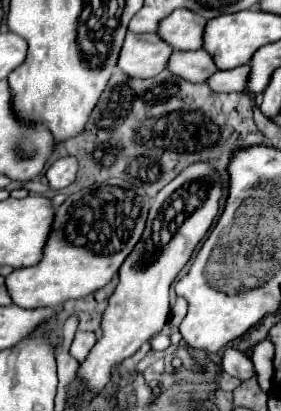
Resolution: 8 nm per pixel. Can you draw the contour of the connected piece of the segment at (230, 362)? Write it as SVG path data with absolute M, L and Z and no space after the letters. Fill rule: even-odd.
M226 348L222 354L222 368L230 376L238 378L241 382L249 380L256 372L252 360L248 358L246 352L238 348Z

